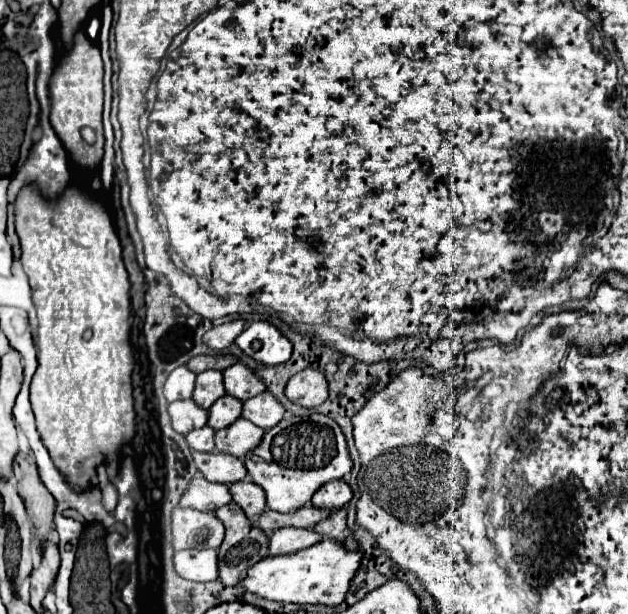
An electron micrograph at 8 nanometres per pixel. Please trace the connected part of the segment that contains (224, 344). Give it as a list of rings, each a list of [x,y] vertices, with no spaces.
[[[241,319],[213,327],[203,335],[203,343],[213,351],[223,351],[237,339],[237,335],[241,335],[243,329],[245,329],[245,321]]]

